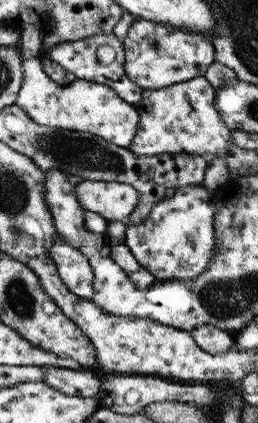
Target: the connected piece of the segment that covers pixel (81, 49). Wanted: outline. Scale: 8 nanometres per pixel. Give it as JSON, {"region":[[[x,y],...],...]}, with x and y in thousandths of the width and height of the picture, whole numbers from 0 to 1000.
{"region":[[[438,76],[380,78],[341,90],[240,99],[209,106],[186,118],[186,132],[252,165],[291,175],[302,187],[326,187],[407,199],[450,213],[496,243],[535,246],[547,234],[554,210],[523,194],[512,194],[484,175],[484,123],[477,97]]]}

